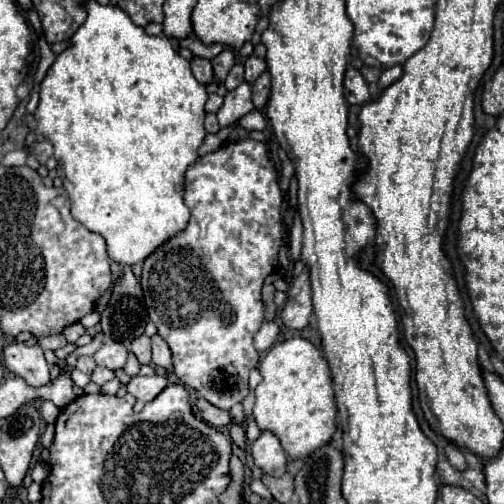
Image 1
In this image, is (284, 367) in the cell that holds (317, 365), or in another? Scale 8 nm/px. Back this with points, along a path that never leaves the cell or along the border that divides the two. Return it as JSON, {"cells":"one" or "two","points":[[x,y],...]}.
{"cells":"one","points":[[301,364]]}

